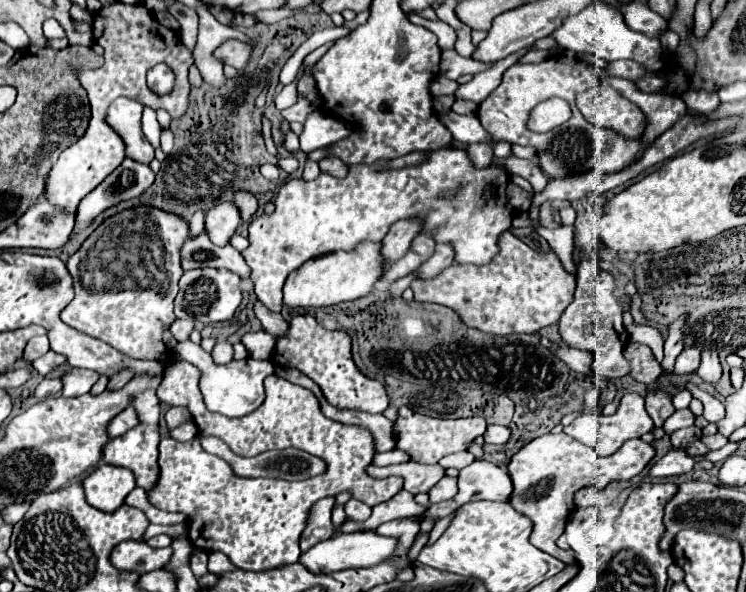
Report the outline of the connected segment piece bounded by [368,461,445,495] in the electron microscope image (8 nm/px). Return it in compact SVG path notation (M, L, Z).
M406 461L398 465L388 465L388 467L370 465L368 473L372 477L389 477L392 474L399 474L404 480L404 489L417 495L428 493L444 477L445 470L440 465L422 465L416 461Z

